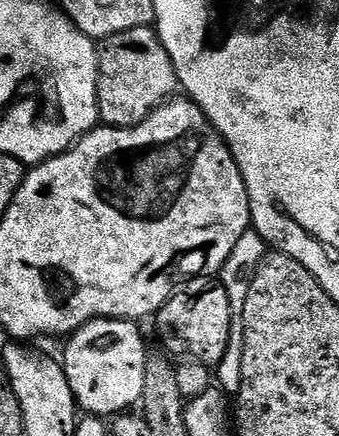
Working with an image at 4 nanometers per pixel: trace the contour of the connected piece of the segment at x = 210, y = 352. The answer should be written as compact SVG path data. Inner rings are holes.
M195 276L193 280L185 281L170 301L156 313L158 336L171 357L182 356L178 358L217 366L230 345L230 319L235 319L235 316L235 312L230 309L224 286L217 279Z

